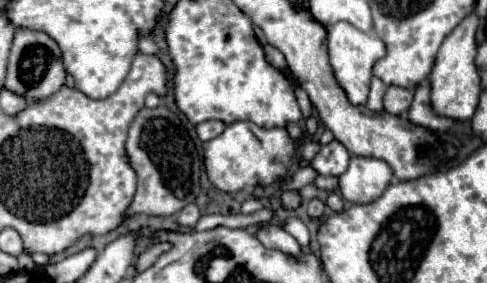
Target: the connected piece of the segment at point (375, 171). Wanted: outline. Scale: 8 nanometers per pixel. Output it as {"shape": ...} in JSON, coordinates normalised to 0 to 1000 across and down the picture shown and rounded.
{"shape":[[[723,555],[719,590],[698,618],[698,682],[719,717],[764,717],[801,654],[805,597],[797,576],[764,555]]]}

